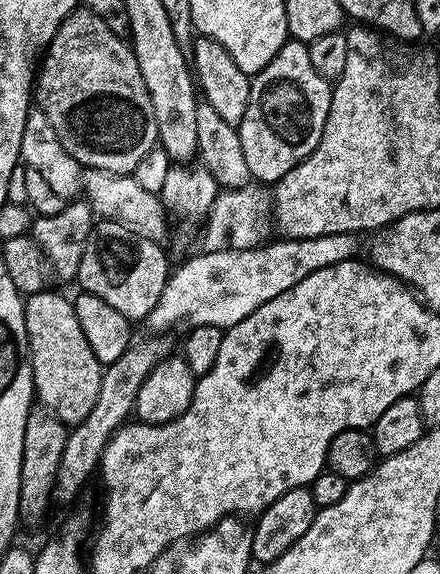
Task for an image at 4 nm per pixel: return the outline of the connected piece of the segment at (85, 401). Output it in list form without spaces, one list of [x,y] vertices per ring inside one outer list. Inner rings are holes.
[[[49,292],[30,293],[24,298],[33,392],[40,404],[46,405],[66,427],[72,427],[91,415],[91,407],[99,399],[103,366],[95,359],[95,351],[87,347],[79,319],[75,319],[73,301]]]

